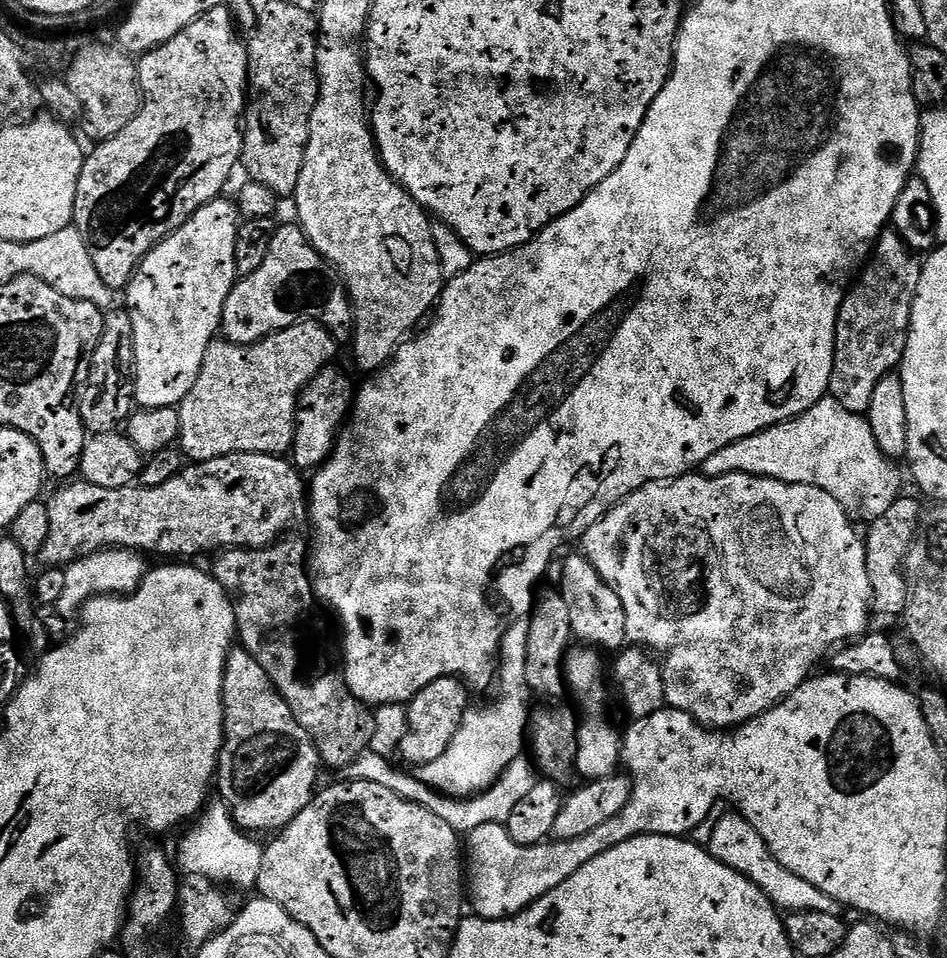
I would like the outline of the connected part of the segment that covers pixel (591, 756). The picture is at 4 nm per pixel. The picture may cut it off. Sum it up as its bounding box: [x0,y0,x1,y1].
[564,646,622,781]

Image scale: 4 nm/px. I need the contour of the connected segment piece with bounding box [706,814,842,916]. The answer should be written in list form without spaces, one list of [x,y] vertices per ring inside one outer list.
[[[725,814],[714,826],[714,834],[710,834],[710,842],[706,845],[708,852],[715,860],[720,860],[730,870],[750,878],[760,889],[772,899],[777,909],[789,912],[817,912],[818,914],[841,915],[842,906],[830,894],[822,894],[818,886],[810,886],[806,878],[798,878],[798,874],[790,874],[786,866],[779,864],[770,854],[762,834],[746,822],[746,818],[739,814]]]

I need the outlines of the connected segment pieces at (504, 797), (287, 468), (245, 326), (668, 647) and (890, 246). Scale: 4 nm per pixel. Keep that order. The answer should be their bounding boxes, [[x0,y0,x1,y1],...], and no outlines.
[[342,750,536,834],[38,452,306,566],[222,223,352,344],[582,472,874,730],[828,230,921,413]]

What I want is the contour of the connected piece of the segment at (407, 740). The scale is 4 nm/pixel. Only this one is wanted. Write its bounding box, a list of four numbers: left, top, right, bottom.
[399,676,470,766]

